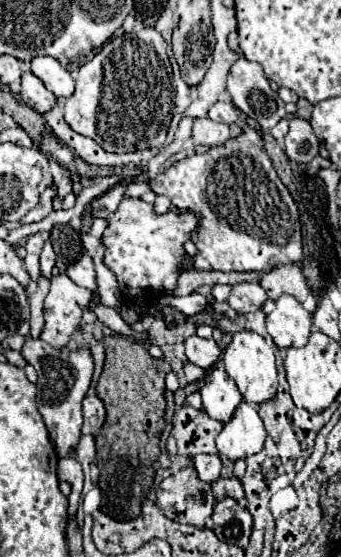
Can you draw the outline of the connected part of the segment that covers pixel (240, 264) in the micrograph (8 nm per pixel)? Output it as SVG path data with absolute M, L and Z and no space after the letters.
M249 128L237 138L227 140L219 148L211 148L205 154L195 154L157 174L151 184L155 194L165 194L179 210L189 210L199 218L197 228L197 258L195 268L199 270L221 270L221 272L265 272L283 264L295 264L303 260L301 250L301 224L297 206L277 176L271 158L263 148L263 140L257 130Z

